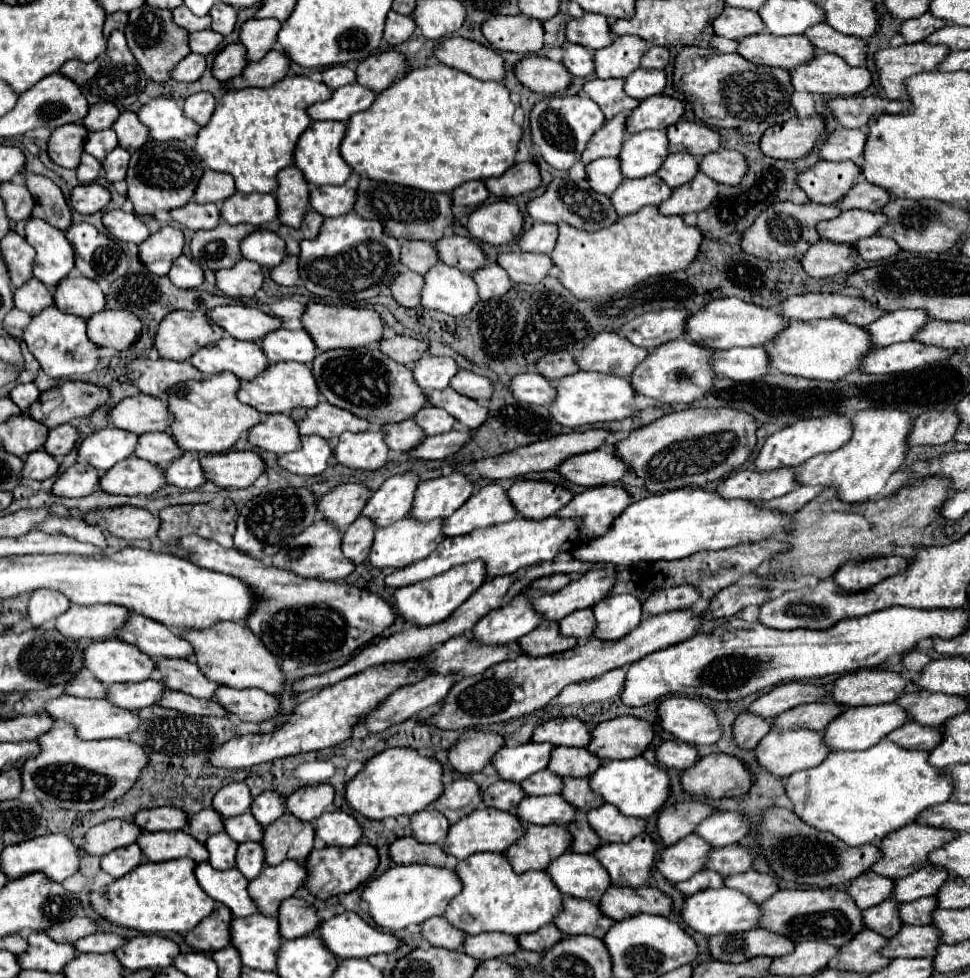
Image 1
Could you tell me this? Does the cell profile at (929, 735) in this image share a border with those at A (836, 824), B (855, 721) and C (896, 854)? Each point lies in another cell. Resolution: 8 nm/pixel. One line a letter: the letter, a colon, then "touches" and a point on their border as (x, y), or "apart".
A: touches (905, 747)
B: touches (897, 727)
C: apart

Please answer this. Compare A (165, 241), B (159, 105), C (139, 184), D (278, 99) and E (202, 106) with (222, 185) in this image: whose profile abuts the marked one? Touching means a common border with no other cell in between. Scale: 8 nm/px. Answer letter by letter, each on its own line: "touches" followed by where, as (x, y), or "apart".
A: apart
B: apart
C: touches (198, 182)
D: touches (223, 172)
E: apart

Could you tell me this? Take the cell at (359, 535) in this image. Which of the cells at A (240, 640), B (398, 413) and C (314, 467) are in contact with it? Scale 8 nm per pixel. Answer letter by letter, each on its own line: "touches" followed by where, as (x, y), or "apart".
A: apart
B: apart
C: apart

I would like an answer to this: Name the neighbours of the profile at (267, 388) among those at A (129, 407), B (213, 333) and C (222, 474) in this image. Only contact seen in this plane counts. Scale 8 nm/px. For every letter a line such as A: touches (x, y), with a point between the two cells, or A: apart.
A: apart
B: apart
C: apart

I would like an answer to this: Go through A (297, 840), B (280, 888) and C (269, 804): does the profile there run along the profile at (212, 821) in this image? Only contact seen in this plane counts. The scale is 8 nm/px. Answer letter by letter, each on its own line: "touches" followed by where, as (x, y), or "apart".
A: apart
B: apart
C: apart

